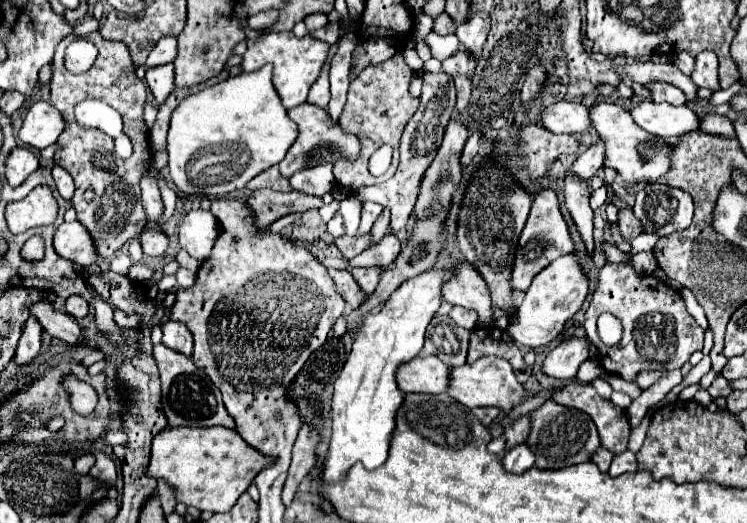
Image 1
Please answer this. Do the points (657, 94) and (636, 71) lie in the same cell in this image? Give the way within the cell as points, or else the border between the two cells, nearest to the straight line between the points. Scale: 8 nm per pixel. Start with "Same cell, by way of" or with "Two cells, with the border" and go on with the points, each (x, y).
Two cells, with the border (647, 87), (648, 84), (656, 82), (672, 84), (672, 86), (676, 86), (676, 88), (684, 92), (688, 102)

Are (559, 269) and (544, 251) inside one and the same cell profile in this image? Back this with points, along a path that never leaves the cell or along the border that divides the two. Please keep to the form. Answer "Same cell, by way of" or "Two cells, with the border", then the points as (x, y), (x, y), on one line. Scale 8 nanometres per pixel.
Two cells, with the border (526, 292), (532, 285), (532, 280), (537, 276), (537, 273), (540, 273), (546, 266), (560, 258), (560, 256), (565, 256), (574, 251)

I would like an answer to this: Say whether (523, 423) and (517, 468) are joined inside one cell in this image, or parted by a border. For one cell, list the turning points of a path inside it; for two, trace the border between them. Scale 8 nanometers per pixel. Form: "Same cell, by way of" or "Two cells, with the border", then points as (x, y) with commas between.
Two cells, with the border (503, 453), (509, 452), (518, 444), (526, 443)

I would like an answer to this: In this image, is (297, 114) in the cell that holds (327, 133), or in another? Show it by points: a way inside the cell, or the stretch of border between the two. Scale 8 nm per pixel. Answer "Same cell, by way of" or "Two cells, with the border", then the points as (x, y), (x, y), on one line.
Same cell, by way of (313, 121)

